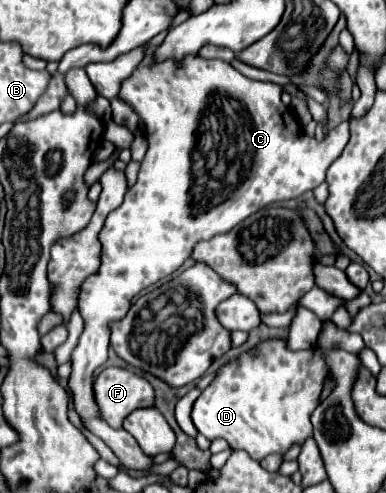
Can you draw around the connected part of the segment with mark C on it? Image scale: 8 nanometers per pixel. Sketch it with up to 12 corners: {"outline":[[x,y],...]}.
{"outline":[[220,59],[140,65],[136,185],[82,285],[70,391],[100,421],[110,323],[198,241],[324,183],[348,123],[300,133],[282,87]]}

